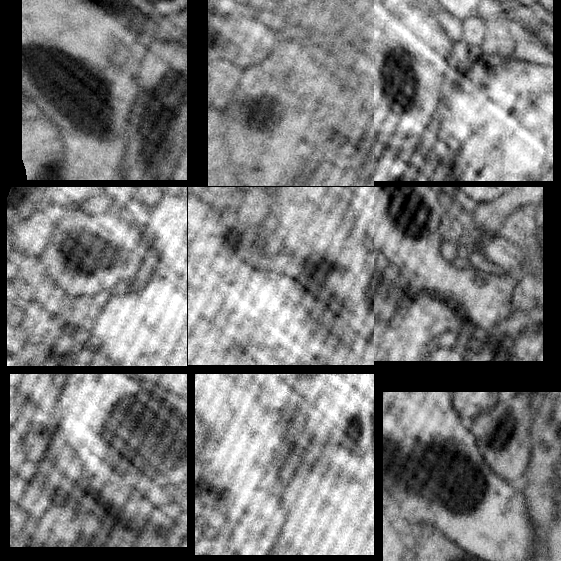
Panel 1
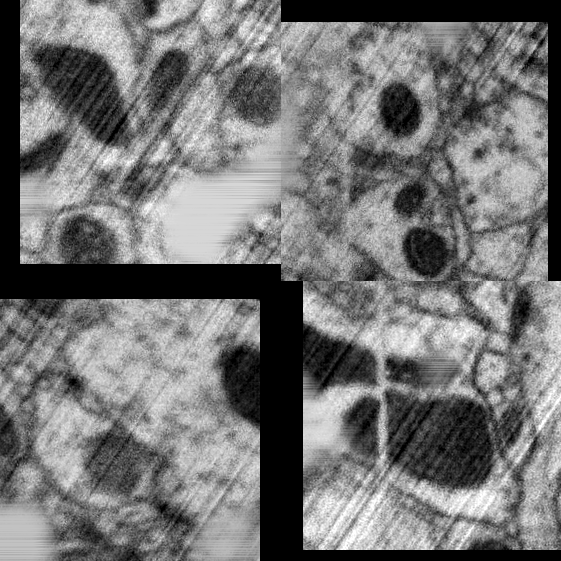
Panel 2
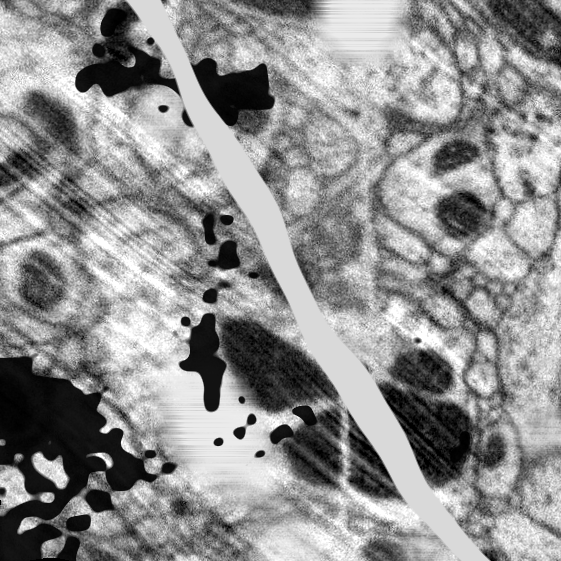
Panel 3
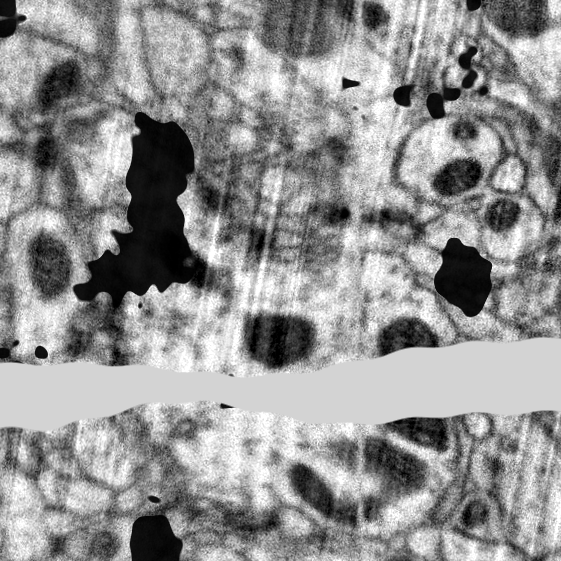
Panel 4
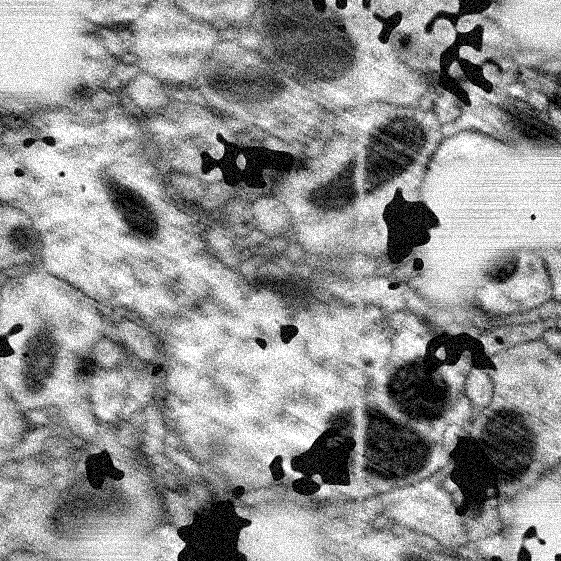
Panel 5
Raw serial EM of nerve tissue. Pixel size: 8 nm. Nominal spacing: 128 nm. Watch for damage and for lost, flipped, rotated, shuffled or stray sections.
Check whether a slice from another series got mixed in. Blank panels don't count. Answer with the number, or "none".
none

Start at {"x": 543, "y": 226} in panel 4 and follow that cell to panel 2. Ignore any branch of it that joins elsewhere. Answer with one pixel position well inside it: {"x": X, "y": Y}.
{"x": 502, "y": 254}

